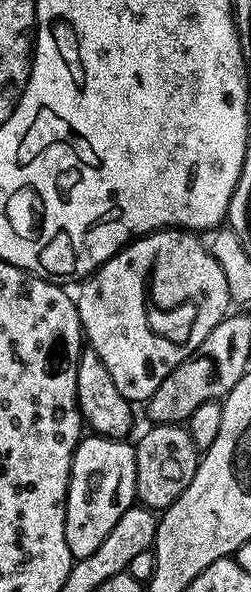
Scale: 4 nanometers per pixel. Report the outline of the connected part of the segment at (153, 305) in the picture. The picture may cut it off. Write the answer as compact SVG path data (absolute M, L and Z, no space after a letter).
M162 228L158 232L150 232L147 236L140 236L136 240L131 240L116 255L108 258L108 262L104 262L97 270L91 272L81 281L82 289L76 292L76 303L85 343L88 345L89 351L96 353L100 362L104 362L105 369L112 376L112 382L116 384L116 390L120 390L120 394L124 394L124 398L128 401L145 402L149 400L152 394L156 394L156 386L160 386L160 382L164 382L164 378L168 378L168 374L172 374L172 370L176 370L176 366L180 366L180 362L193 356L198 351L200 342L204 342L204 338L208 338L208 334L212 334L215 326L226 319L231 311L232 301L228 290L228 278L224 276L220 262L216 260L204 240L202 244L202 240L201 235L187 232L185 228Z

